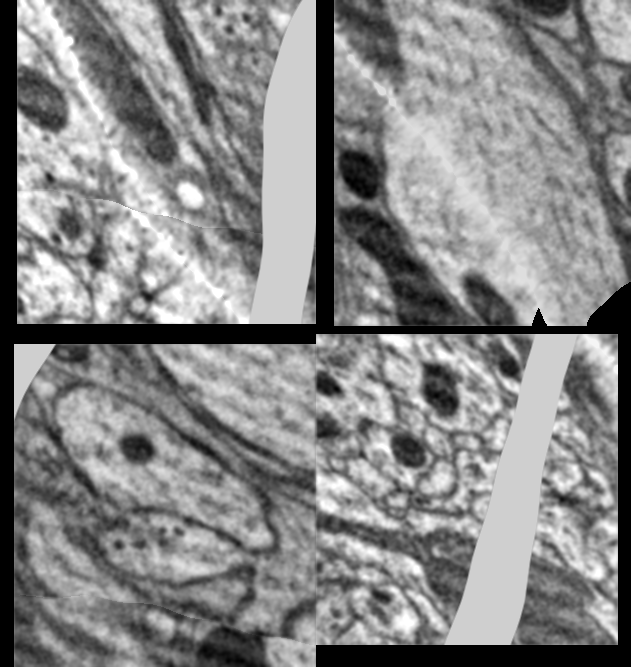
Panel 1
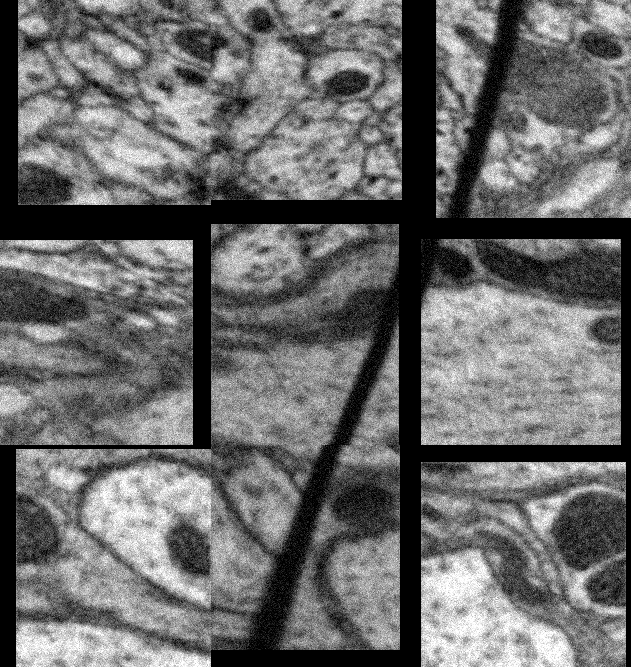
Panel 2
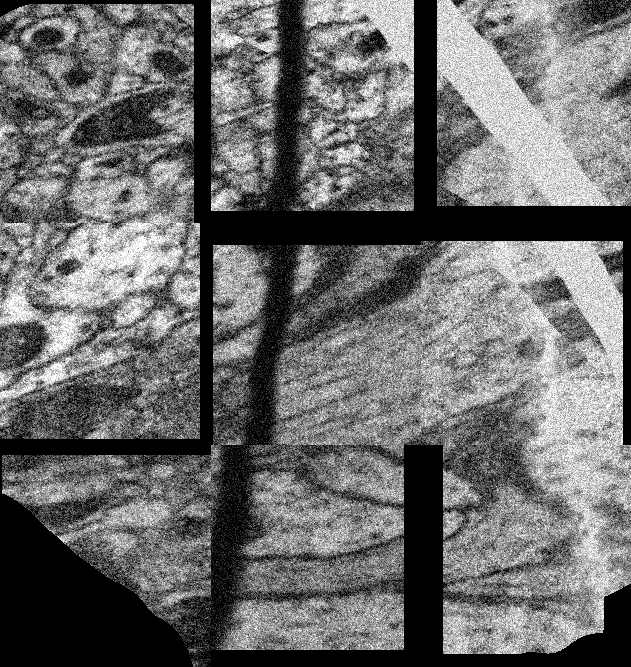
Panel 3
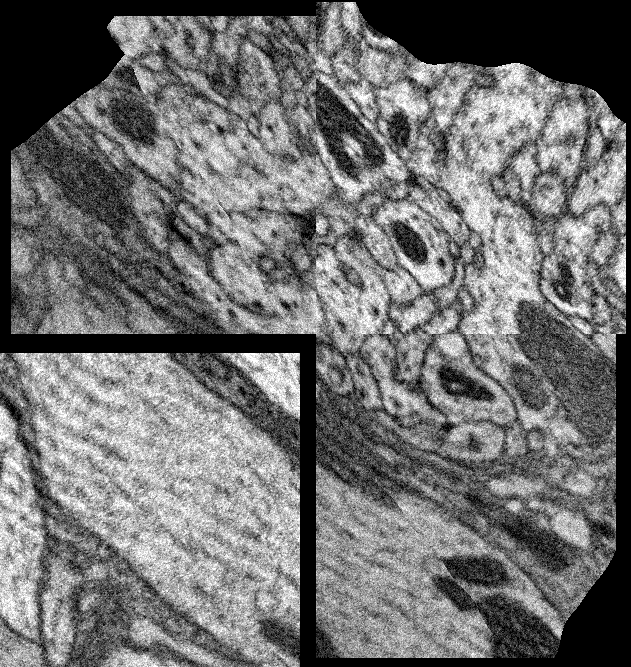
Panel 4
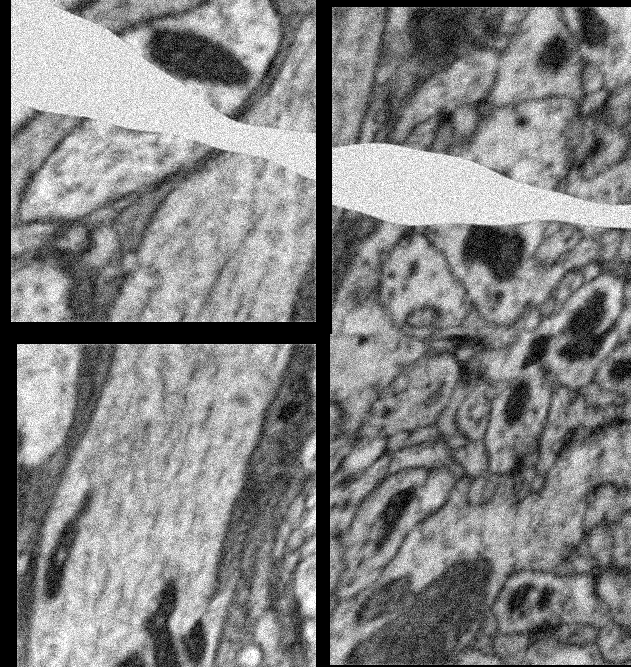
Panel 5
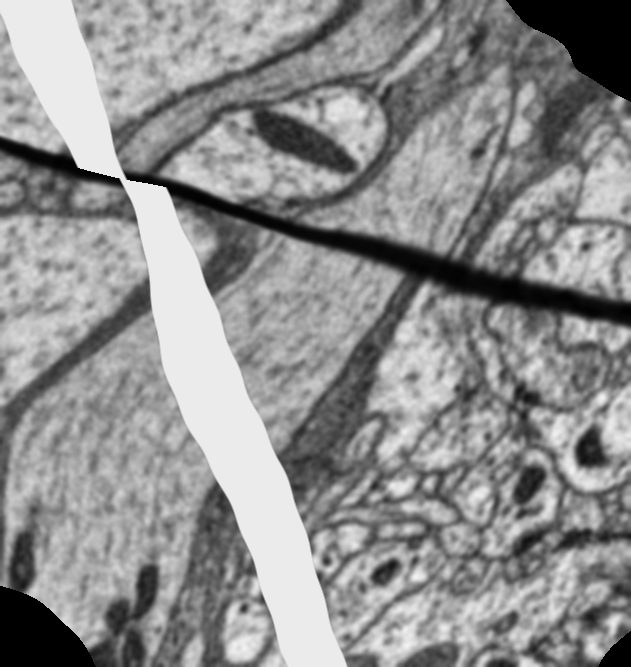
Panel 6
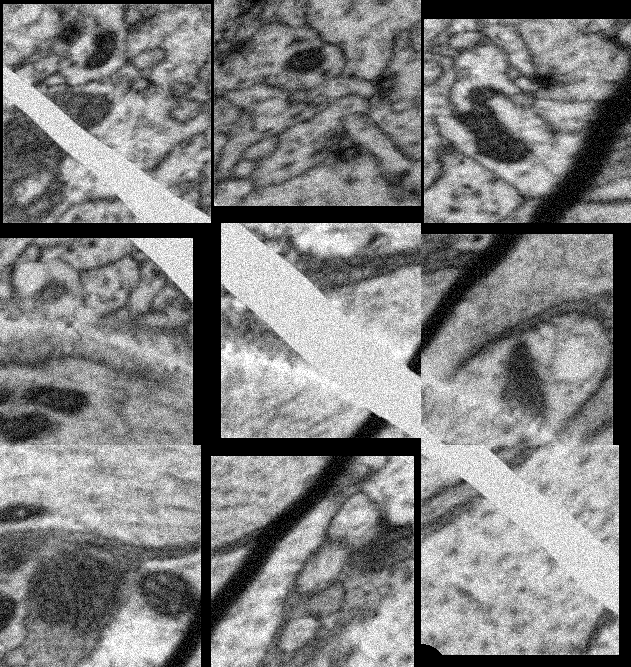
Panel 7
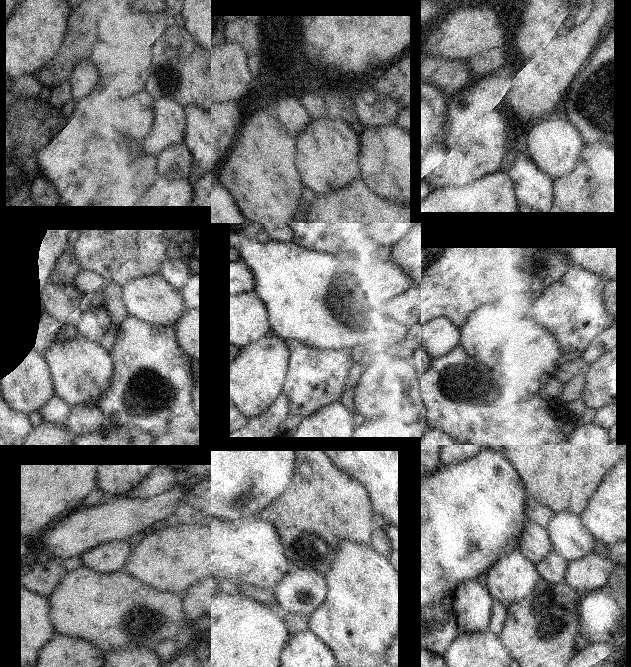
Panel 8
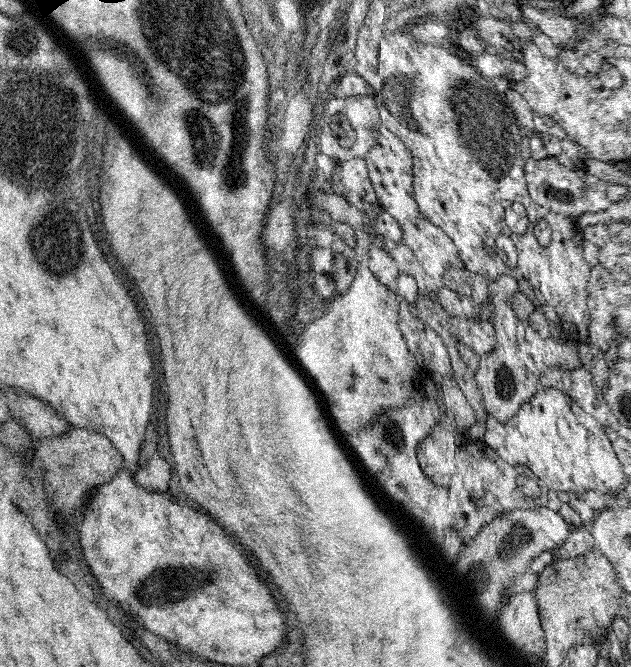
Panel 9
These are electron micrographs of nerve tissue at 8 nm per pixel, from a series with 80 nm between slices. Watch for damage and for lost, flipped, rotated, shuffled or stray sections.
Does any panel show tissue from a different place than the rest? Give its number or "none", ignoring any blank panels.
8

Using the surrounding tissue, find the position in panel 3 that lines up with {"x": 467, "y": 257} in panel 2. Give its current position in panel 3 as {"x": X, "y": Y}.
{"x": 533, "y": 73}

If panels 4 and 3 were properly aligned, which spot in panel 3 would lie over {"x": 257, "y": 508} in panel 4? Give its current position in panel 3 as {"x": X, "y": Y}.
{"x": 404, "y": 340}

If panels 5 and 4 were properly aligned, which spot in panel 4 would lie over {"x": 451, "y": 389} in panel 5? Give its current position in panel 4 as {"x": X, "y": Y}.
{"x": 357, "y": 260}

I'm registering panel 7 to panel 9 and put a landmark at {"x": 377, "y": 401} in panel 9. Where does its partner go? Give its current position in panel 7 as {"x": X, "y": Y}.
{"x": 369, "y": 189}

